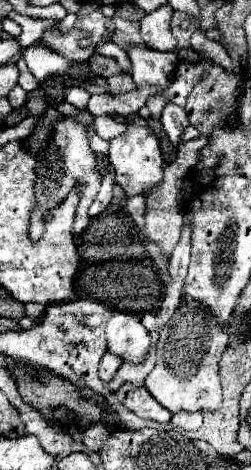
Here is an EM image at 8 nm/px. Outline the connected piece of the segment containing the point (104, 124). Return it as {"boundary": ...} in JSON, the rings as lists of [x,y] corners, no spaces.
{"boundary":[[[98,116],[98,118],[94,118],[94,130],[96,130],[98,136],[102,136],[104,140],[110,140],[110,138],[114,138],[116,134],[122,134],[124,124],[122,124],[122,122],[116,122],[116,120],[110,118],[110,116]]]}

